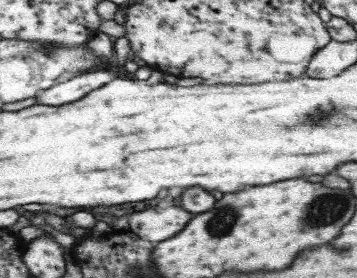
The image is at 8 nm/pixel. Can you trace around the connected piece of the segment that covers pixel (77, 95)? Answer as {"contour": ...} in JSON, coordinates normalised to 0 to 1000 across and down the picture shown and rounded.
{"contour":[[[297,252],[244,255],[241,263],[171,284],[120,327],[101,327],[95,349],[106,353],[106,374],[168,381],[168,374],[224,360],[252,324],[269,324],[286,302],[308,295],[308,281],[319,281],[319,273],[308,259],[297,259]]]}

